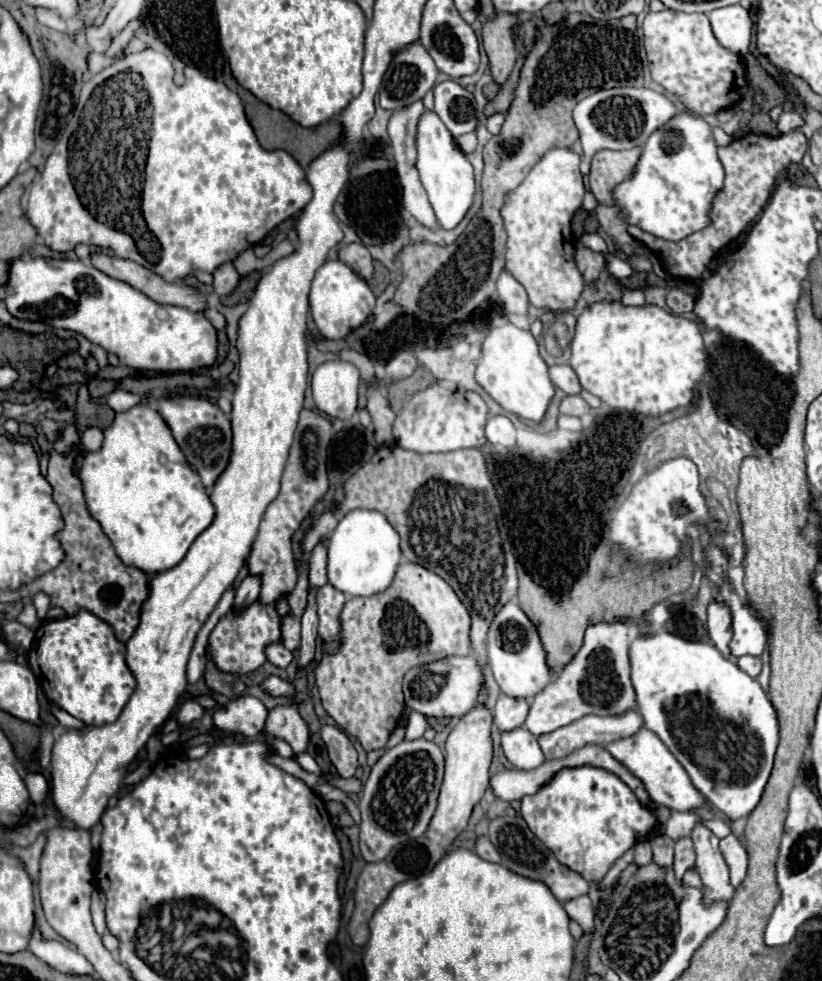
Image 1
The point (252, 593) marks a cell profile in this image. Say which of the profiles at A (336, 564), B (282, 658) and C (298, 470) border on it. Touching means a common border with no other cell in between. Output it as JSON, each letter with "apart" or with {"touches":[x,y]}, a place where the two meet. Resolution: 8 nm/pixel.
{"A":"apart","B":"apart","C":{"touches":[261,582]}}

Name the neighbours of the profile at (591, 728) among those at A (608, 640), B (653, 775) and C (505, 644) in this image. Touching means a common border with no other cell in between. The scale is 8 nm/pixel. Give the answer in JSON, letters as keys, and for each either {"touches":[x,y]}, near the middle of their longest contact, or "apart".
{"A":{"touches":[584,716]},"B":{"touches":[624,737]},"C":"apart"}

